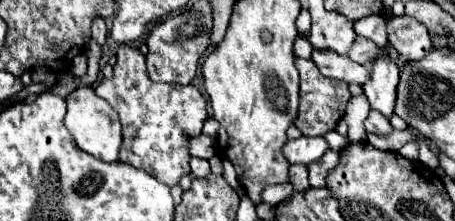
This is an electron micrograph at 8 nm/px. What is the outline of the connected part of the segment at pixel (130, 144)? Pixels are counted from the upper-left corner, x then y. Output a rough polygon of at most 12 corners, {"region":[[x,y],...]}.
{"region":[[118,48],[96,94],[120,116],[120,162],[174,186],[190,172],[206,100],[150,80]]}

